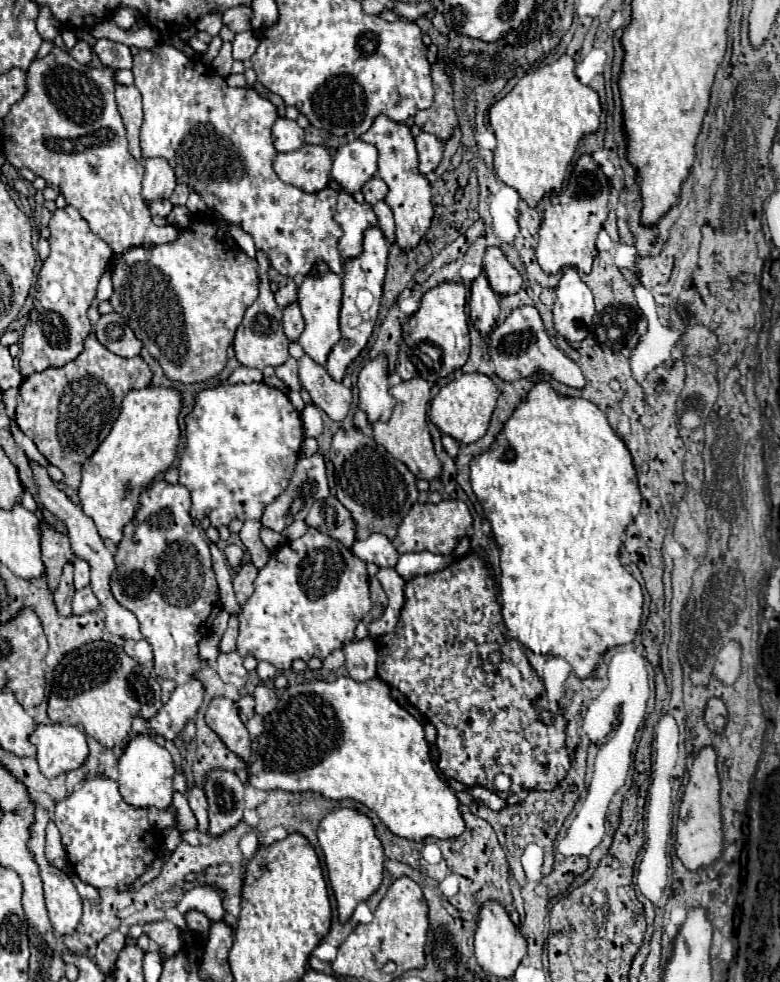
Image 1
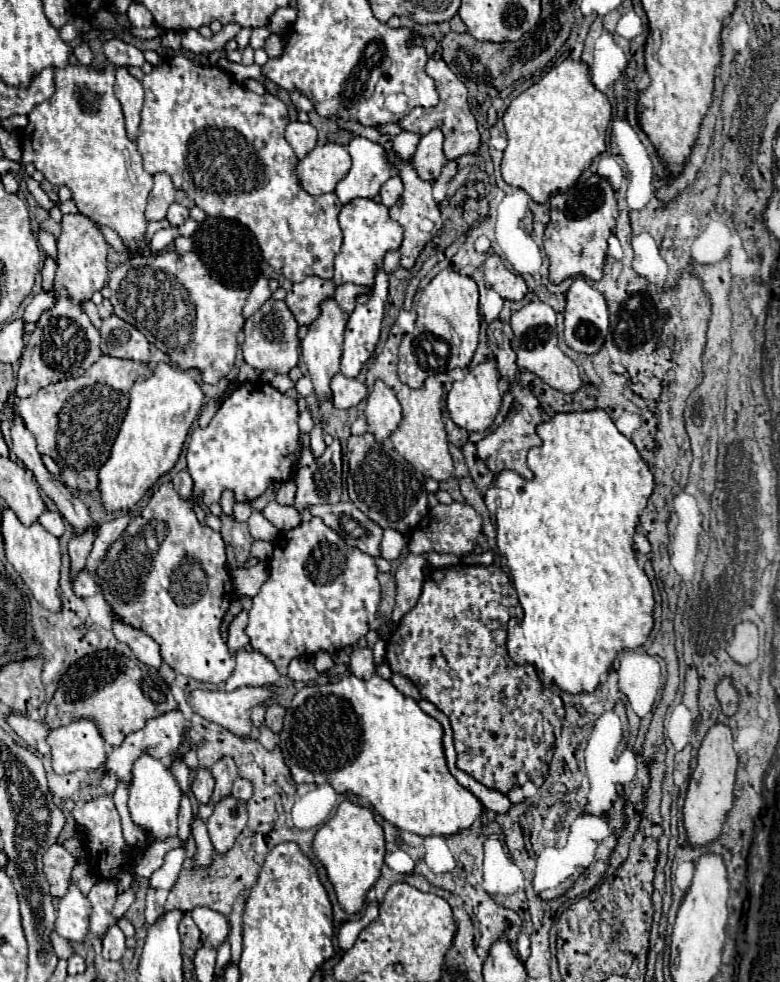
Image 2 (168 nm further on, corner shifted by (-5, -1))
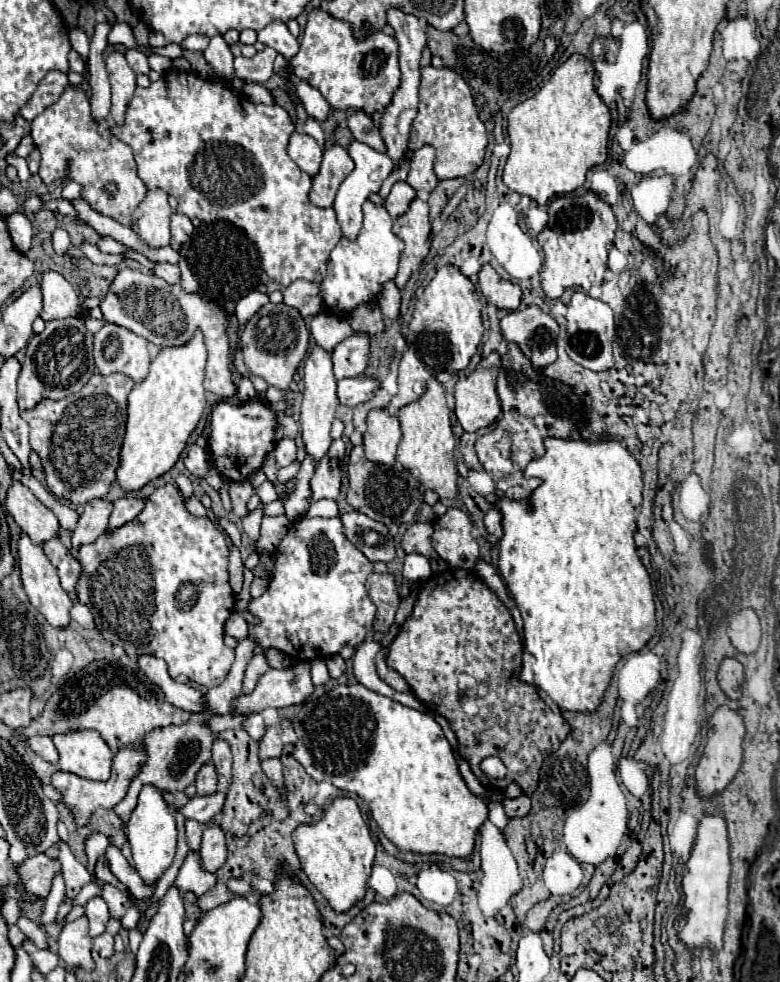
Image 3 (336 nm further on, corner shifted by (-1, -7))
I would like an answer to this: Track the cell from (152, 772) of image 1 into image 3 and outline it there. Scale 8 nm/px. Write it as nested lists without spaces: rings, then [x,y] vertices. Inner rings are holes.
[[[144,785],[138,795],[138,805],[126,823],[126,837],[132,847],[138,875],[146,883],[154,883],[170,867],[176,853],[176,821],[162,791],[154,785]]]

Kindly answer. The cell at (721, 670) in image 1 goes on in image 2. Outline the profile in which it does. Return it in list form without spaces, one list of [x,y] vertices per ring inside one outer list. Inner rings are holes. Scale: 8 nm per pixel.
[[[742,621],[734,629],[734,639],[728,643],[728,653],[734,661],[746,665],[758,657],[758,627]]]

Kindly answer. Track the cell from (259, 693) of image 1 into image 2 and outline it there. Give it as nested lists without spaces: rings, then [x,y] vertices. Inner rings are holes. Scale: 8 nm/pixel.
[[[270,705],[270,707],[266,709],[266,727],[272,729],[274,733],[280,733],[280,731],[282,731],[284,713],[286,713],[284,707],[280,707],[280,705]]]

